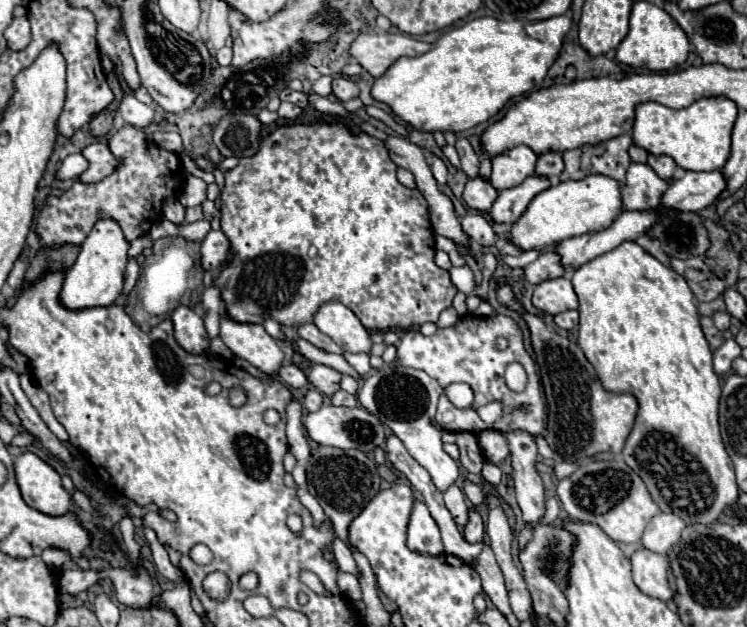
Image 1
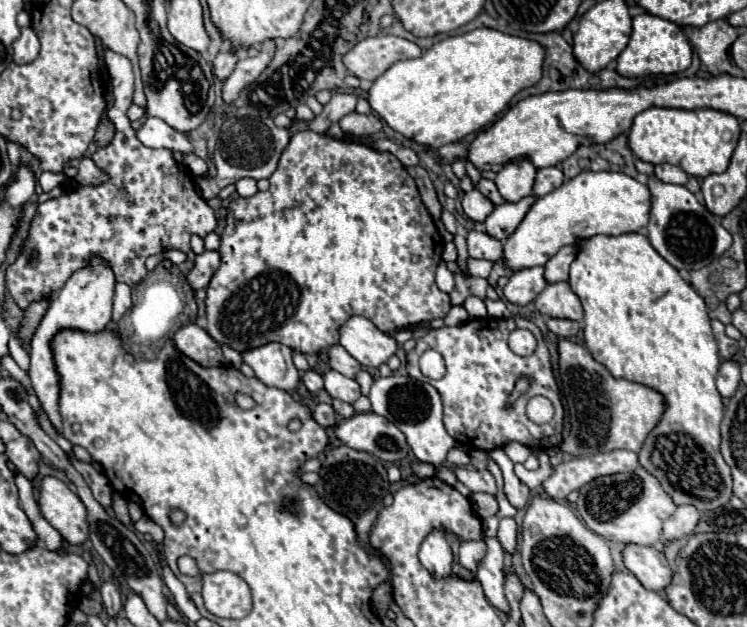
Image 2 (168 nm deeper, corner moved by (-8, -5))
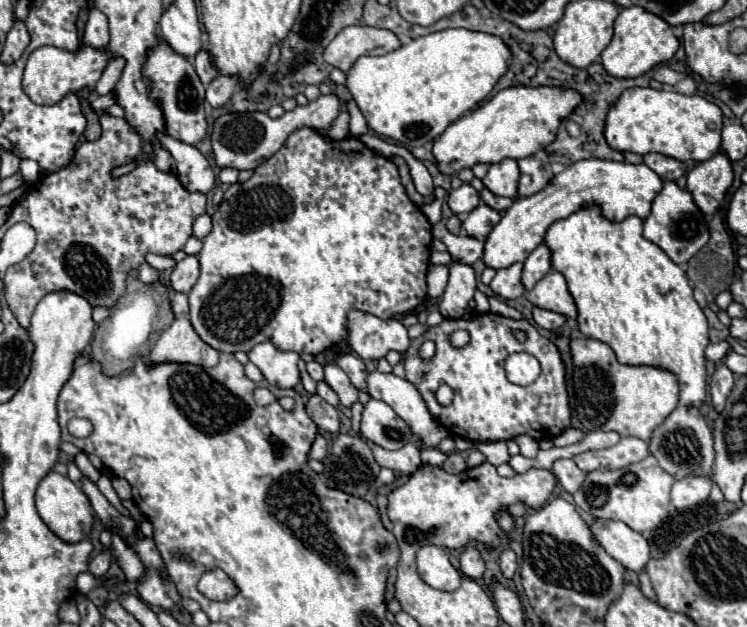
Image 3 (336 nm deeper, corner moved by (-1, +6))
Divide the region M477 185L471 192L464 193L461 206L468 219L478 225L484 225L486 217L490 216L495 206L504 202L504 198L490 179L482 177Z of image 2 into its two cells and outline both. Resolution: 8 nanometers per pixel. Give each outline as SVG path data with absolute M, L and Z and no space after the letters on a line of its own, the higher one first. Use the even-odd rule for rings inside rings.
M482 177L477 185L478 186L475 186L476 189L480 190L482 195L491 200L491 203L494 203L495 206L498 206L504 202L504 198L502 198L500 192L498 192L496 184L492 180Z
M476 187L471 192L464 193L461 204L464 215L478 225L484 225L486 217L490 216L495 208L494 203L483 196Z

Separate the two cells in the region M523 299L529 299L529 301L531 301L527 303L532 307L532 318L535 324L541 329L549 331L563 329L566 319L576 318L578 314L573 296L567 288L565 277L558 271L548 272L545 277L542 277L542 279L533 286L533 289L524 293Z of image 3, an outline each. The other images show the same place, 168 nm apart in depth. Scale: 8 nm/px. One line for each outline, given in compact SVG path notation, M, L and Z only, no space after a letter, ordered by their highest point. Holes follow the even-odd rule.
M558 271L548 272L545 277L542 277L542 279L535 286L533 286L533 289L524 293L523 299L529 299L531 302L527 303L531 306L560 313L561 315L564 315L566 319L576 318L578 314L573 296L569 293L569 289L567 288L565 277L563 277L563 275L561 275Z
M532 307L532 318L535 321L535 324L541 329L554 331L560 330L565 327L566 318L560 313L555 313L553 311L547 311L547 309L541 309L539 307Z

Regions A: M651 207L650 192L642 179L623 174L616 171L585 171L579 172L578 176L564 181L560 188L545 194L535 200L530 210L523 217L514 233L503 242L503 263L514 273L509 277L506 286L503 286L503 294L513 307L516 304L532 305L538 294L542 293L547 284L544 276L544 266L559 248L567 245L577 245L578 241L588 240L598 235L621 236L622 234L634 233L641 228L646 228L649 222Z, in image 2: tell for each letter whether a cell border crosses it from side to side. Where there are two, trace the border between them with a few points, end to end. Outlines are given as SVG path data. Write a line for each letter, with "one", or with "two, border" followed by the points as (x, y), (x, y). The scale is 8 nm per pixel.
A: two, border (543, 266), (533, 265), (514, 271)

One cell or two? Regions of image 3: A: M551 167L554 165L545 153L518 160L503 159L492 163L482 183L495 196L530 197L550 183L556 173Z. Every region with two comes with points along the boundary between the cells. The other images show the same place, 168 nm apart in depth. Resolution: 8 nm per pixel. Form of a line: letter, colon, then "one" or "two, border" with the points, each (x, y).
A: two, border (517, 160), (516, 165), (519, 176), (516, 186), (516, 197)

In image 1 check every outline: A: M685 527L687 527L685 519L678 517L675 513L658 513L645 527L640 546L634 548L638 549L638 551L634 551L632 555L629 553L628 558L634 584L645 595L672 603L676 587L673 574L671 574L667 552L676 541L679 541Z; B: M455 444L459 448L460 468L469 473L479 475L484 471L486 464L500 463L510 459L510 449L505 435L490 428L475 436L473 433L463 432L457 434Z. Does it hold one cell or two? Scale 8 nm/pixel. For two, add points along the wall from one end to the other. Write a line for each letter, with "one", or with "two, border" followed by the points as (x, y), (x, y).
A: two, border (639, 546), (653, 550), (666, 554)
B: two, border (477, 436), (478, 446), (486, 463)

